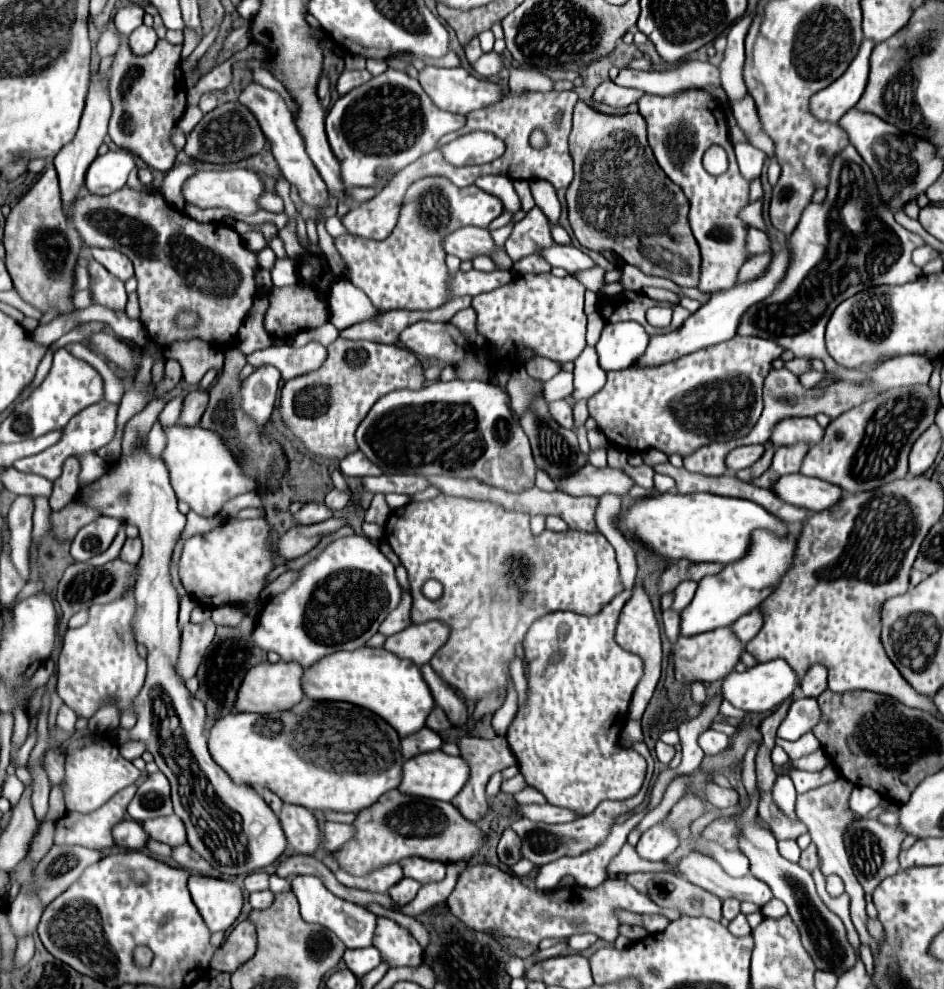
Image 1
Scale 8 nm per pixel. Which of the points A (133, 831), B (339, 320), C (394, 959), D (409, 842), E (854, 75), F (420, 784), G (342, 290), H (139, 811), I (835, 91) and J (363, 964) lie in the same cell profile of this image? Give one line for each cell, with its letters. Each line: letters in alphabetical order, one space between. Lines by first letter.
A
B G
C
D
E I
F
H
J

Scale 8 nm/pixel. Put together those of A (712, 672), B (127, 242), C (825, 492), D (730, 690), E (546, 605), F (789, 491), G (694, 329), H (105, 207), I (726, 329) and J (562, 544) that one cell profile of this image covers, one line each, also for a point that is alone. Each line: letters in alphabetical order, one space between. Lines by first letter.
A
B H
C F
D
E J
G I

